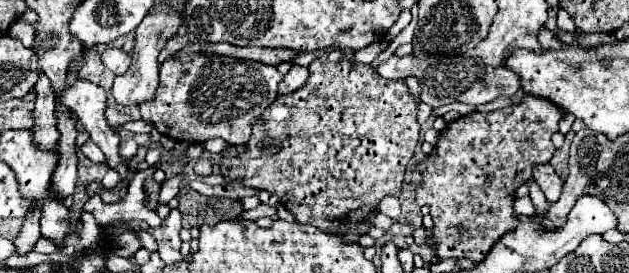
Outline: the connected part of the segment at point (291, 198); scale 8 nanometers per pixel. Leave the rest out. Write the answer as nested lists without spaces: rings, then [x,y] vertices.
[[[339,50],[311,62],[309,74],[305,86],[293,94],[279,96],[273,106],[261,114],[245,146],[223,150],[221,174],[227,180],[243,180],[247,186],[277,194],[281,204],[299,224],[313,224],[319,230],[345,234],[349,242],[357,242],[357,238],[372,226],[367,219],[371,213],[364,214],[359,226],[349,230],[339,228],[339,220],[363,204],[377,210],[379,200],[387,194],[401,196],[405,168],[419,142],[417,104],[409,94],[405,80],[385,80],[367,64],[347,60]]]

